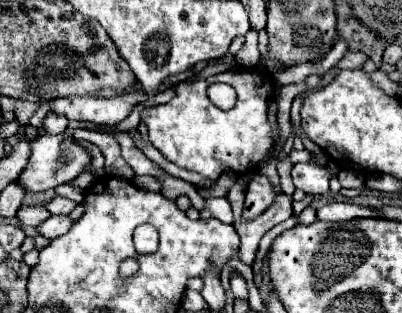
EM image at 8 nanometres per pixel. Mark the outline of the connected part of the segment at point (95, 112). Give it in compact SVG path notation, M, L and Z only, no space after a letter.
M142 90L130 92L130 94L122 94L122 96L114 96L114 98L94 98L94 96L56 98L56 100L50 102L50 110L64 114L68 120L88 120L88 122L96 122L96 124L114 126L114 124L122 122L126 116L130 116L130 112L134 110L134 106L138 104L138 96L140 94L142 94Z

